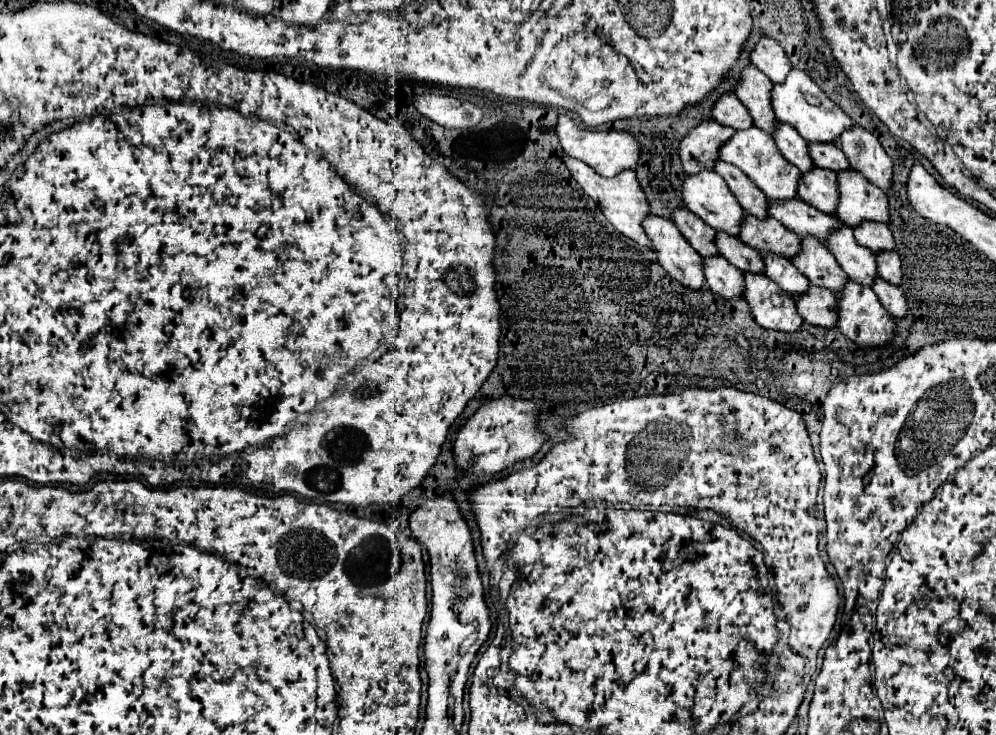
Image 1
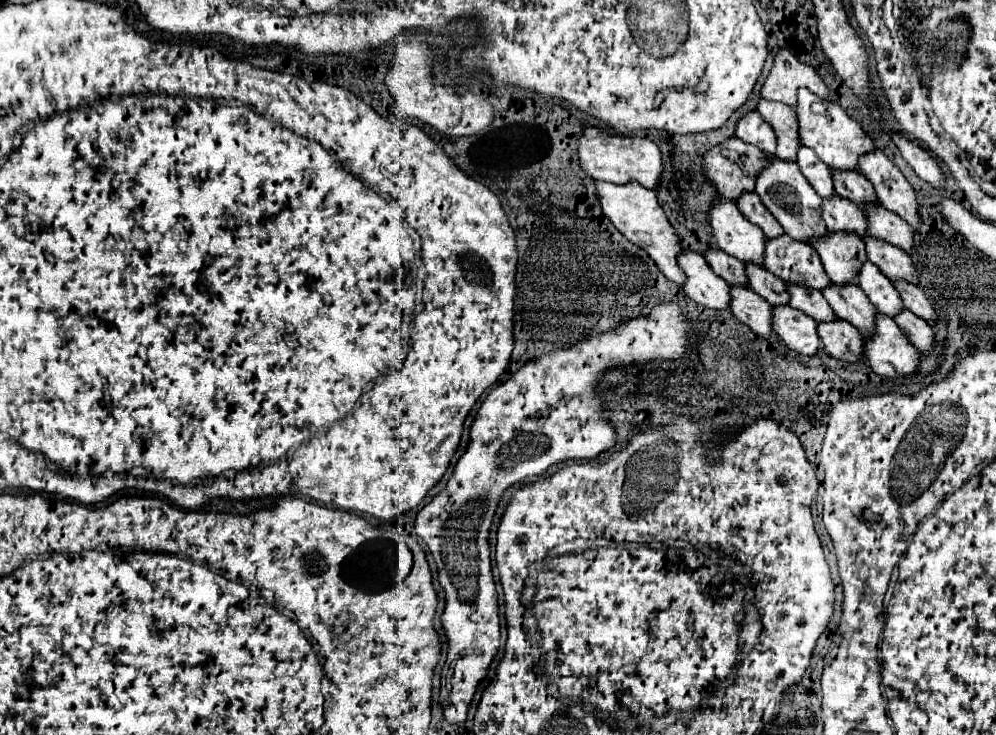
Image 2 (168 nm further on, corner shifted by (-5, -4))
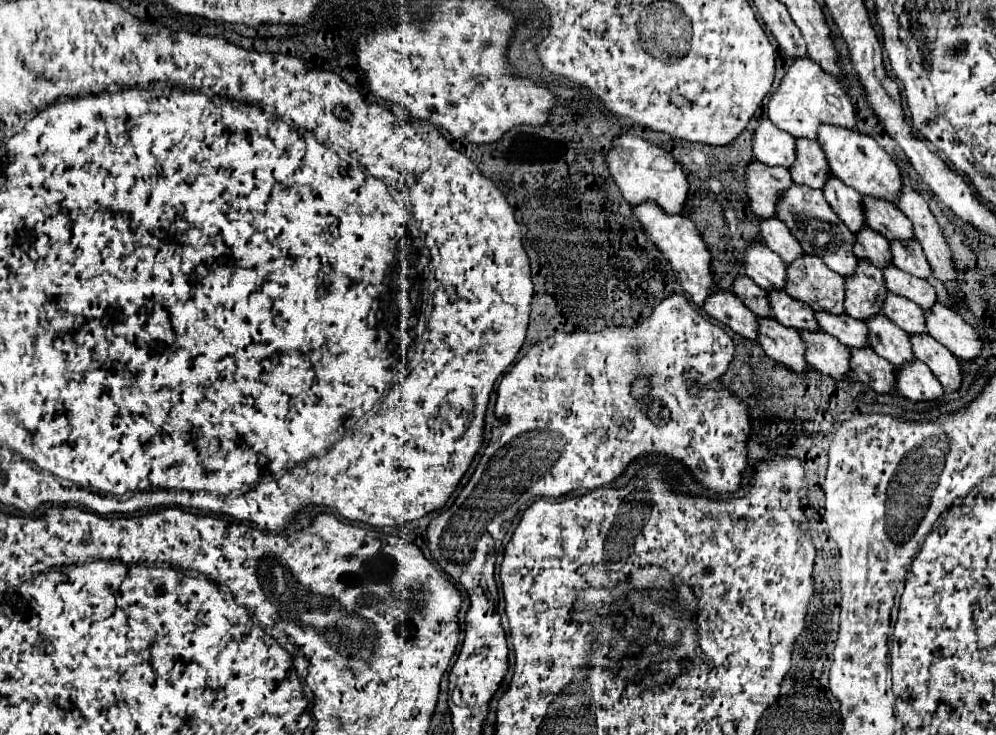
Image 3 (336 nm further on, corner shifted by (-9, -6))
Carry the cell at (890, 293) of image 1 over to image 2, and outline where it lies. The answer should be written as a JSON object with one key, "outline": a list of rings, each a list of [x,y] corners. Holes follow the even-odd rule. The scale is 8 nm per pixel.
{"outline":[[[909,310],[901,312],[901,316],[895,316],[893,320],[897,322],[897,326],[901,328],[901,332],[909,338],[909,342],[911,342],[921,354],[933,350],[933,346],[935,346],[935,336],[933,336],[931,326],[929,326],[925,320],[921,320],[919,316],[915,316],[915,314],[909,312]]]}

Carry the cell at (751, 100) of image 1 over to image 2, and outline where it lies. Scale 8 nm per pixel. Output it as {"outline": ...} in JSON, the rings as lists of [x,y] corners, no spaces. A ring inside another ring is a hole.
{"outline":[[[767,100],[759,102],[757,112],[773,126],[777,134],[777,158],[785,162],[797,162],[799,142],[799,124],[793,108],[787,104],[773,104]]]}

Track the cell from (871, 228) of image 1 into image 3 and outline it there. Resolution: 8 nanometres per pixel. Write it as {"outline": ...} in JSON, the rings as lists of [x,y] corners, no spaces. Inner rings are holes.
{"outline":[[[887,264],[883,268],[883,278],[885,278],[889,292],[909,298],[923,310],[927,310],[935,304],[935,298],[937,298],[935,288],[927,280],[917,278],[913,274],[905,274],[903,270],[897,270],[897,266],[893,266],[893,264]]]}

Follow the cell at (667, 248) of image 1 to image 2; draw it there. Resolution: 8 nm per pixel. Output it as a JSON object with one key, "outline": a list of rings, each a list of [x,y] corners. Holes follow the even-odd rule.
{"outline":[[[685,250],[679,256],[679,264],[687,274],[683,290],[691,300],[711,310],[729,310],[731,304],[729,284],[709,268],[703,256]]]}

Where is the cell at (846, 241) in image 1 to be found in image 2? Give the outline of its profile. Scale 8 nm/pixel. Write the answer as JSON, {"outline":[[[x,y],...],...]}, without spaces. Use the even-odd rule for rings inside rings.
{"outline":[[[863,264],[859,272],[859,286],[881,314],[895,318],[899,312],[903,312],[905,306],[899,292],[893,288],[893,282],[885,280],[885,276],[881,276],[881,272],[873,268],[873,264]]]}

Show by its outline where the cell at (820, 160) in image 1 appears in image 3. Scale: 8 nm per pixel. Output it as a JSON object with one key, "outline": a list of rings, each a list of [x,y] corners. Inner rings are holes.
{"outline":[[[863,196],[867,224],[883,234],[887,240],[909,240],[913,238],[913,228],[909,218],[897,210],[891,202],[881,202],[881,198]]]}

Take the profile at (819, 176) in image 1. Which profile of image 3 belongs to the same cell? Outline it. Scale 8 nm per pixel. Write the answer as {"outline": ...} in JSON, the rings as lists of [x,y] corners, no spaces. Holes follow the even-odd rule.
{"outline":[[[863,226],[859,232],[855,232],[853,254],[857,254],[857,258],[869,258],[877,268],[885,268],[885,264],[891,260],[889,240],[881,238],[881,234],[875,230],[869,230],[869,226]]]}

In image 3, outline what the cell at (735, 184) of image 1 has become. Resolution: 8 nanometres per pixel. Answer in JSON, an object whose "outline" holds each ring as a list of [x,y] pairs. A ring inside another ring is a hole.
{"outline":[[[759,218],[761,220],[761,238],[763,242],[777,252],[783,262],[793,262],[797,256],[801,256],[801,244],[791,236],[789,228],[779,218]]]}

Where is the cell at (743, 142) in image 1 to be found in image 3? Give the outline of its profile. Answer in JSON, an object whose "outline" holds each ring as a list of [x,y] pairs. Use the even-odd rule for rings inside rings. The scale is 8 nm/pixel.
{"outline":[[[791,184],[785,194],[781,194],[781,202],[777,202],[777,218],[785,222],[785,226],[791,230],[791,234],[797,238],[797,242],[803,246],[805,252],[817,254],[823,258],[823,262],[839,272],[841,276],[849,276],[855,270],[857,258],[853,254],[853,232],[841,222],[841,218],[831,210],[827,200],[823,198],[821,190],[813,190],[809,186]]]}

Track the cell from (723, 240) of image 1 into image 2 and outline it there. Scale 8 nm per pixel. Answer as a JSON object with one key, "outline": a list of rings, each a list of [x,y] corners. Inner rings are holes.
{"outline":[[[747,264],[747,276],[749,276],[749,288],[757,292],[761,298],[765,298],[771,306],[789,304],[787,284],[781,284],[781,280],[777,280],[777,276],[773,276],[767,268]]]}

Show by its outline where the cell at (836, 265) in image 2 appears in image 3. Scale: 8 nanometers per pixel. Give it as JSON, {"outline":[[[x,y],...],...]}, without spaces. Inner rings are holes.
{"outline":[[[867,258],[857,260],[853,278],[845,278],[845,312],[857,320],[865,320],[881,312],[885,298],[885,280],[877,266]]]}

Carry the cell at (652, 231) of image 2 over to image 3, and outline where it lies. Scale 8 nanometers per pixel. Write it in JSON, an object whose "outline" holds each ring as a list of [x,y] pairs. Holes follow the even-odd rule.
{"outline":[[[645,200],[645,202],[637,204],[637,206],[631,206],[631,210],[633,210],[635,220],[641,224],[645,236],[657,246],[657,250],[663,254],[663,258],[677,272],[677,278],[679,278],[681,288],[687,294],[691,294],[691,300],[697,306],[703,306],[703,302],[711,294],[715,282],[713,282],[711,268],[709,268],[711,254],[709,254],[705,242],[701,240],[701,234],[695,228],[695,224],[691,220],[687,220],[687,218],[677,216],[677,214],[675,216],[673,214],[665,214],[661,210],[661,206],[657,206],[653,200]]]}

